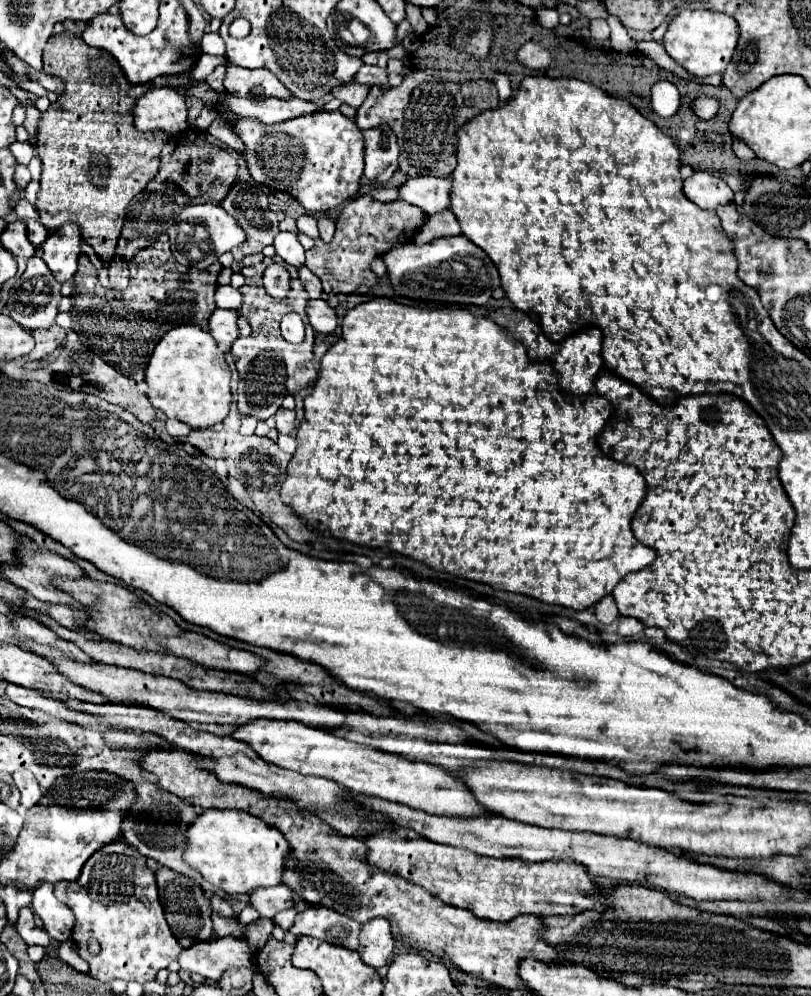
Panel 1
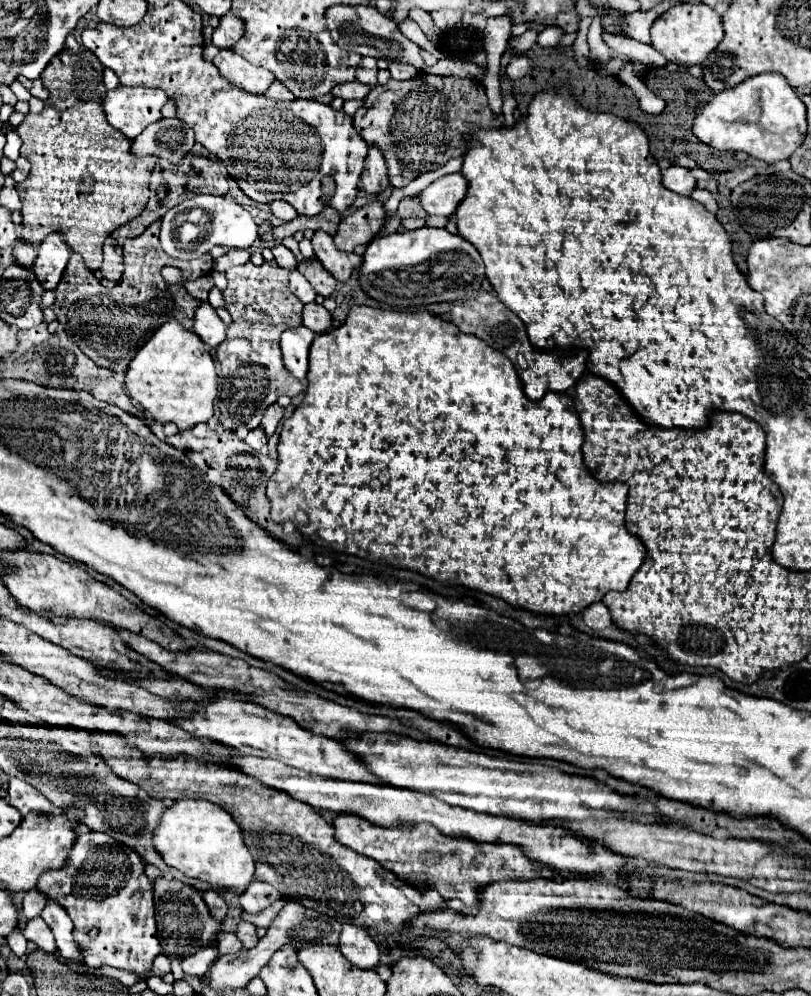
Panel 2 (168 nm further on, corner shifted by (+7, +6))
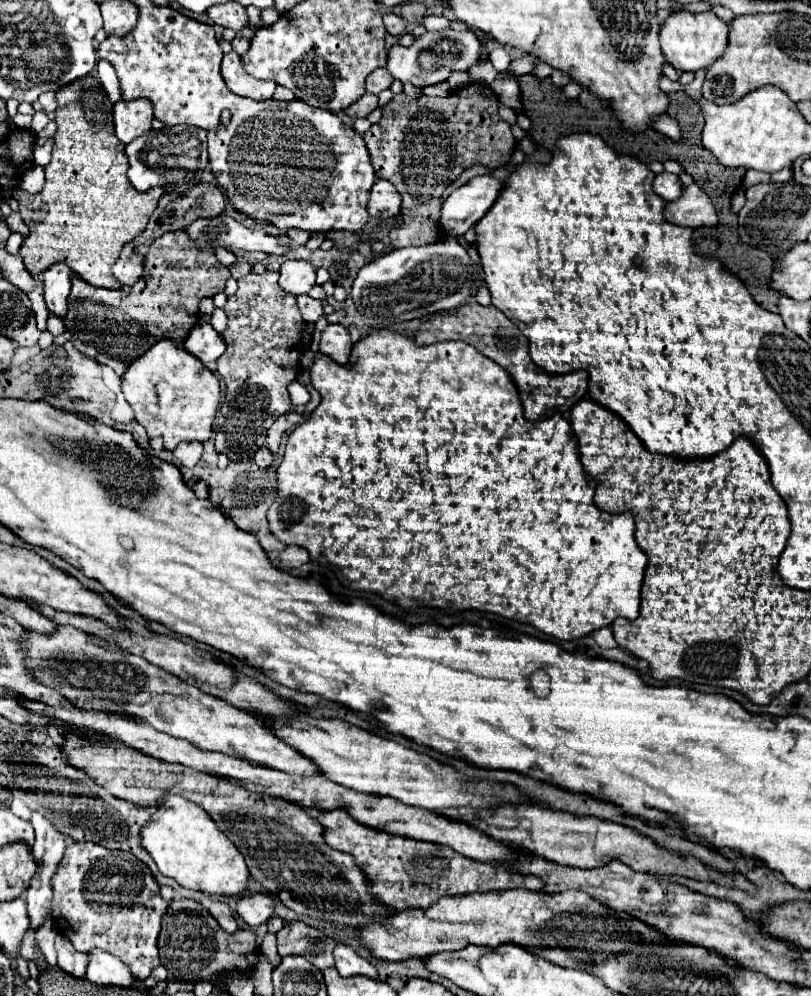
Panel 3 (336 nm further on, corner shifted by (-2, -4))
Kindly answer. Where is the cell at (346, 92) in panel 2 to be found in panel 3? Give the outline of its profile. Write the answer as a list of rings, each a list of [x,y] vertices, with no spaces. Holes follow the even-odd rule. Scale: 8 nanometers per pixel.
[[[364,94],[358,102],[348,106],[344,112],[354,118],[366,118],[374,108],[378,108],[378,96],[376,94]]]

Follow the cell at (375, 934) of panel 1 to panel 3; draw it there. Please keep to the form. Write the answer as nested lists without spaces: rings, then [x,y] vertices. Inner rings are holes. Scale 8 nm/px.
[[[338,944],[334,948],[334,968],[338,970],[340,976],[368,976],[368,978],[376,978],[378,972],[376,968],[366,960],[366,958],[360,958],[350,946],[342,946]]]

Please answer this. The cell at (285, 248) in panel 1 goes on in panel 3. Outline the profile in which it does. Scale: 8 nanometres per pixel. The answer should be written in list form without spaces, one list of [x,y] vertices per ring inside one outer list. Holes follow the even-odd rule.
[[[286,260],[280,268],[280,286],[284,292],[300,296],[308,294],[316,284],[316,270],[306,260]]]

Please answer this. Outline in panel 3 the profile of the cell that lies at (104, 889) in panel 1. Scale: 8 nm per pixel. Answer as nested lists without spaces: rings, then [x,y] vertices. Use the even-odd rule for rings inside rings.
[[[76,842],[66,848],[52,886],[54,924],[78,952],[88,954],[100,948],[126,962],[138,980],[146,980],[160,966],[156,938],[168,904],[160,896],[160,886],[144,862],[138,862],[132,854],[108,850],[94,842]]]

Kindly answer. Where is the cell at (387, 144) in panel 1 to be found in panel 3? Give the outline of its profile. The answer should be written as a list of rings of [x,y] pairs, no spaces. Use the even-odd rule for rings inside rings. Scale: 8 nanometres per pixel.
[[[376,180],[374,190],[370,190],[370,198],[368,198],[368,214],[372,218],[378,220],[388,220],[398,216],[400,212],[400,194],[394,190],[394,186],[390,182],[384,180]]]

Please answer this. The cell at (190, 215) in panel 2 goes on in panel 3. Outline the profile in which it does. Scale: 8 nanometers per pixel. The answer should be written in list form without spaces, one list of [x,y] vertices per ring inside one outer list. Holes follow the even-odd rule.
[[[224,214],[210,220],[198,220],[186,232],[198,244],[208,244],[214,248],[236,246],[242,250],[258,250],[274,256],[286,256],[290,252],[290,248],[276,236],[270,236],[264,230],[250,230],[242,222],[236,222]]]

